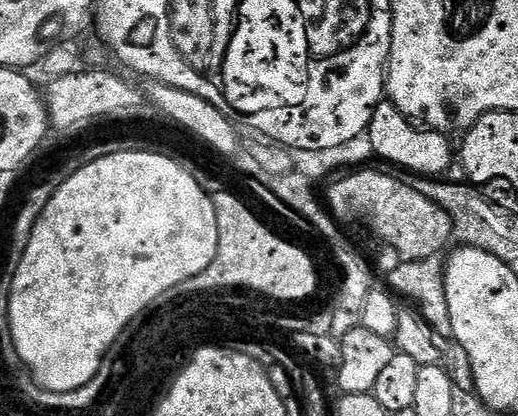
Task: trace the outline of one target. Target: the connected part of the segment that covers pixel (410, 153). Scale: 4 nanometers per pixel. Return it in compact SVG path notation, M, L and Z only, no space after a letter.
M383 101L376 105L370 118L368 140L370 147L391 168L403 167L406 171L415 171L418 177L442 177L450 166L456 163L456 147L450 144L451 136L444 131L423 129L417 122L407 119L396 105Z

